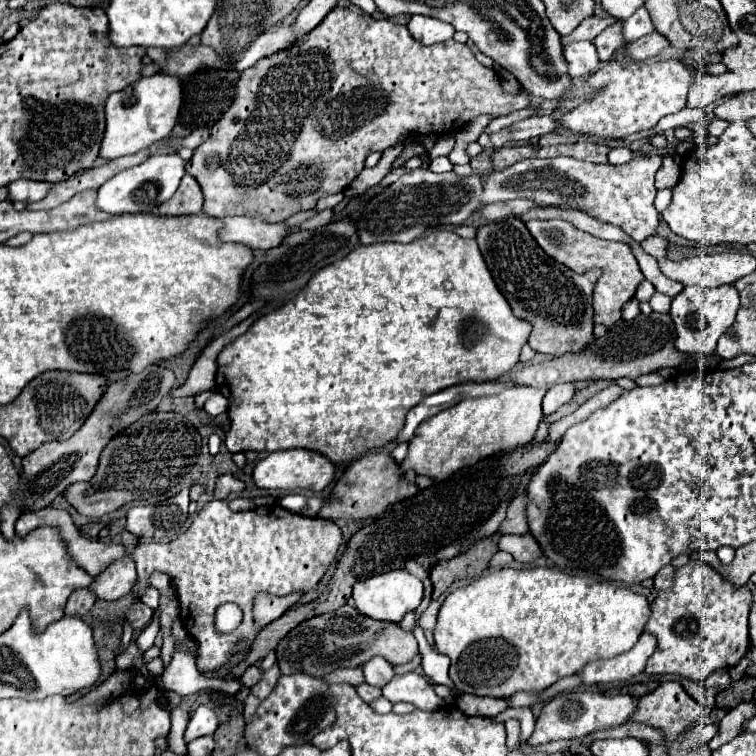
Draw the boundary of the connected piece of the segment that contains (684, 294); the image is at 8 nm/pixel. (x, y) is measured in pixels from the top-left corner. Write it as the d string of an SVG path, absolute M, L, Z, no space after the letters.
M722 284L718 288L698 288L686 286L674 300L670 316L676 324L676 348L680 352L696 352L710 356L716 350L718 338L730 330L736 312L740 308L740 294L732 284Z

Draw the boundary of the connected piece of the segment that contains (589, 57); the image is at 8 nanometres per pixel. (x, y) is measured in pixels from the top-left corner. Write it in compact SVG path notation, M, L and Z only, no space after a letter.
M588 40L564 44L564 58L566 58L566 64L568 64L568 76L570 78L588 76L600 66L596 48Z

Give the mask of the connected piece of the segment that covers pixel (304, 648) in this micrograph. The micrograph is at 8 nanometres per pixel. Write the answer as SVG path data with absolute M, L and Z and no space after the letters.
M344 604L338 608L338 612L314 616L290 630L290 634L278 644L276 656L282 674L302 672L322 678L324 674L338 668L362 666L374 656L382 656L390 664L406 664L418 656L418 642L412 632L402 630L398 624L362 616L352 604Z

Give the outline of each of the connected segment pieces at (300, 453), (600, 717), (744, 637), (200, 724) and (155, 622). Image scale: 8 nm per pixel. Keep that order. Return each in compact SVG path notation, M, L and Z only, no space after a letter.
M306 448L278 450L274 454L268 454L256 464L254 474L252 474L254 484L258 488L280 488L280 490L304 488L304 490L314 490L314 492L324 490L334 480L334 476L336 476L336 466L320 452L306 450Z
M564 692L554 696L544 708L542 714L536 720L536 730L528 740L528 746L536 748L546 742L554 740L572 740L572 738L584 738L588 734L594 734L604 728L614 728L624 724L630 714L634 712L634 700L628 694L618 694L618 696L604 696L600 692Z
M696 560L676 568L672 588L658 592L652 602L652 616L644 630L656 636L658 648L648 658L644 672L678 674L694 682L704 682L712 672L736 666L750 648L750 608L750 588L734 586L716 568Z
M202 704L202 706L198 706L198 708L194 710L194 714L192 714L192 718L190 718L190 724L188 724L188 728L186 728L184 738L186 738L186 742L190 742L190 740L194 740L194 738L198 738L198 736L214 734L216 728L218 728L218 724L220 724L220 722L218 722L218 718L216 718L214 708Z
M158 608L152 617L151 623L140 633L136 642L138 648L144 653L148 648L154 645L155 638L160 630L160 609Z

